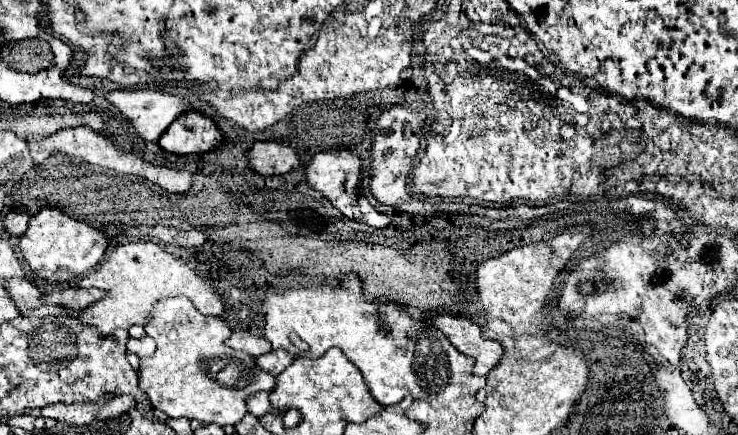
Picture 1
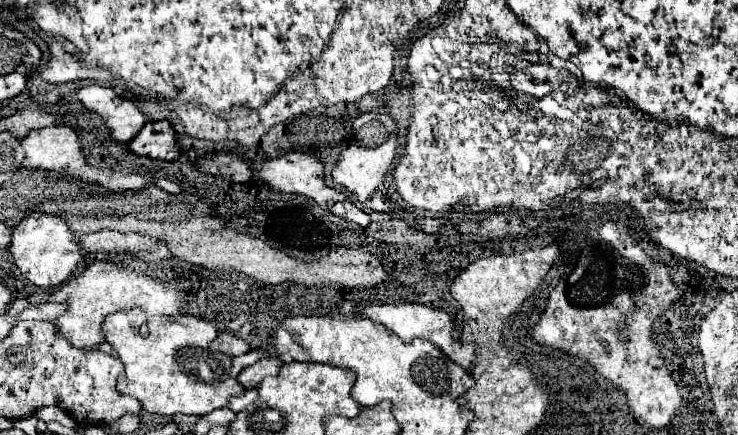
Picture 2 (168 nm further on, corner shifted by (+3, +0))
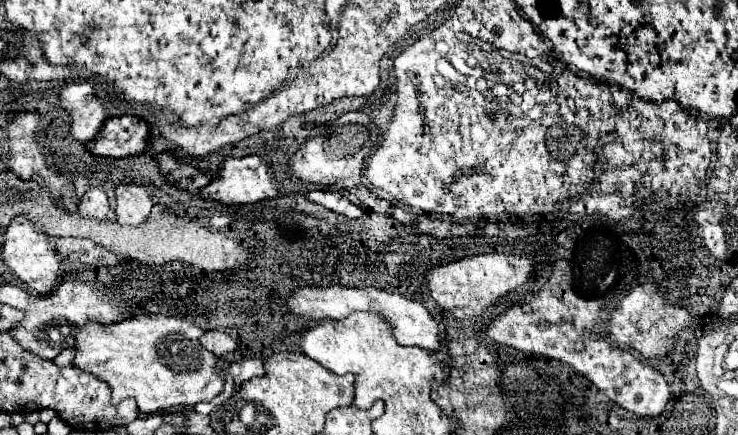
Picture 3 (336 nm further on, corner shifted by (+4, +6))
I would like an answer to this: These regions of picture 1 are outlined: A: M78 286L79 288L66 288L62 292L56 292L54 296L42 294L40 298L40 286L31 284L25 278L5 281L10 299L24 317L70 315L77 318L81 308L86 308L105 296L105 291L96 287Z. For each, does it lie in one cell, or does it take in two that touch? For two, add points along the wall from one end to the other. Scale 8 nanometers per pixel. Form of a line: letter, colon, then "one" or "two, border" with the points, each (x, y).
A: two, border (44, 296), (51, 304), (78, 311)

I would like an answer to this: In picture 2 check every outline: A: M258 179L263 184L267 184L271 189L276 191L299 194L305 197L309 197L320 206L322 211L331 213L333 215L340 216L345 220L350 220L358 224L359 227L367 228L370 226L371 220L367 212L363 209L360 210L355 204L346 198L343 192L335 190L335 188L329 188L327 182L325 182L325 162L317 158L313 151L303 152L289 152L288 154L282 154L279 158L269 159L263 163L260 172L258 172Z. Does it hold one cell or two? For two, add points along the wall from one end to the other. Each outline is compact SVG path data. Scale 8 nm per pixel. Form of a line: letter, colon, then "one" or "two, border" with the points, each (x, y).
A: one

